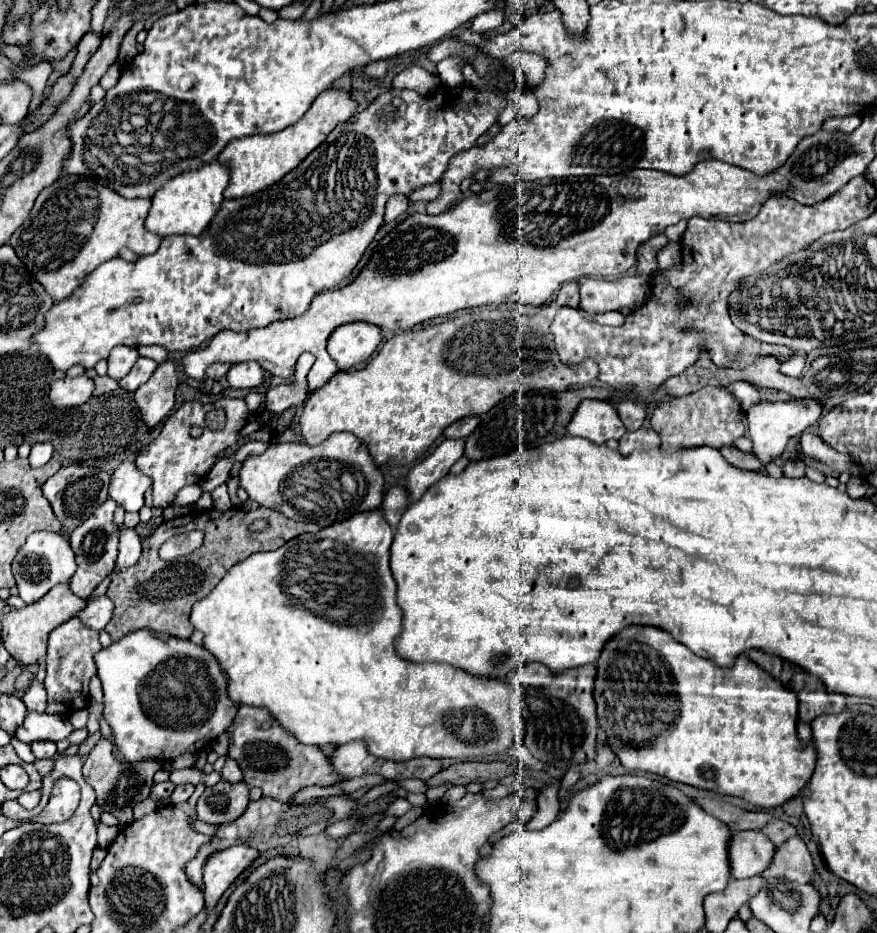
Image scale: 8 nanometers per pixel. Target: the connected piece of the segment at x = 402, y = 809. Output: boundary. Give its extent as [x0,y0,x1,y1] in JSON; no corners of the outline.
[384,798,412,816]

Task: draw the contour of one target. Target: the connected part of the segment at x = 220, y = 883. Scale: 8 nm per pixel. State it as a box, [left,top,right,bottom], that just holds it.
[202,844,258,912]

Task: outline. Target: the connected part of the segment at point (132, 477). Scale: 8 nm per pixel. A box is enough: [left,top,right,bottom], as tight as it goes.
[108,462,152,512]

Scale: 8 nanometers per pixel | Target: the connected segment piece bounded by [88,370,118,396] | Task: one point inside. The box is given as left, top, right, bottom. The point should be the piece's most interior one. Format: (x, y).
(102, 384)

